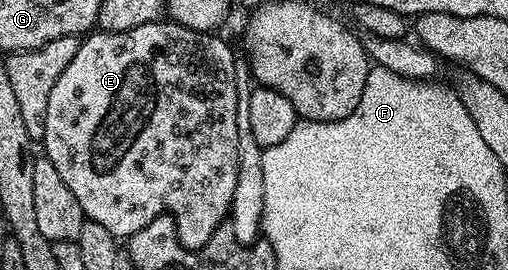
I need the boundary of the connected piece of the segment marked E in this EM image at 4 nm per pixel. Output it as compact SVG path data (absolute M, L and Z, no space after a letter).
M159 19L152 23L144 23L144 27L132 27L119 33L94 31L79 44L76 55L60 79L56 79L56 87L52 87L52 95L48 95L48 115L44 119L44 135L40 145L44 147L44 156L60 171L60 179L68 183L68 191L76 195L80 207L87 218L100 227L108 227L115 237L125 239L131 237L140 227L148 227L152 219L167 213L174 219L174 227L178 230L180 243L186 249L203 249L212 239L212 235L227 220L232 195L236 191L236 175L238 174L238 128L236 127L236 79L234 53L213 32L198 33L194 29L185 29L169 19Z

